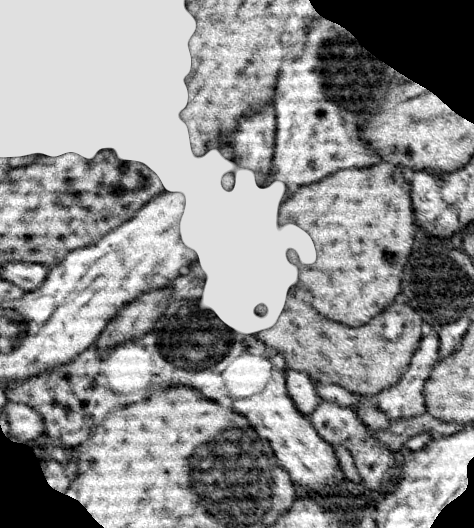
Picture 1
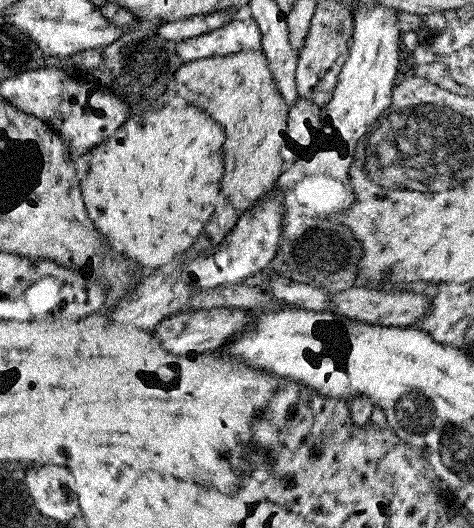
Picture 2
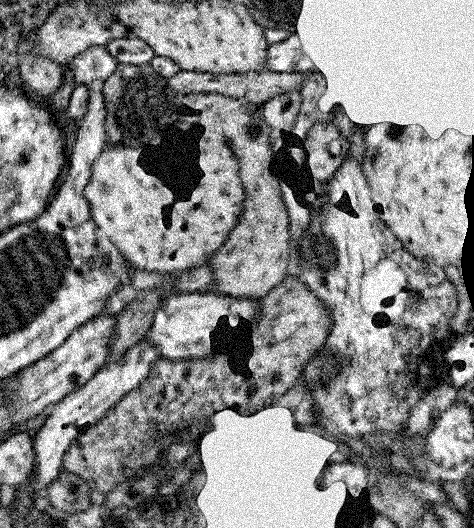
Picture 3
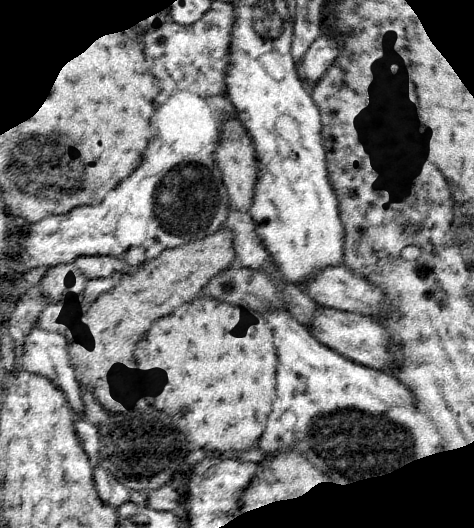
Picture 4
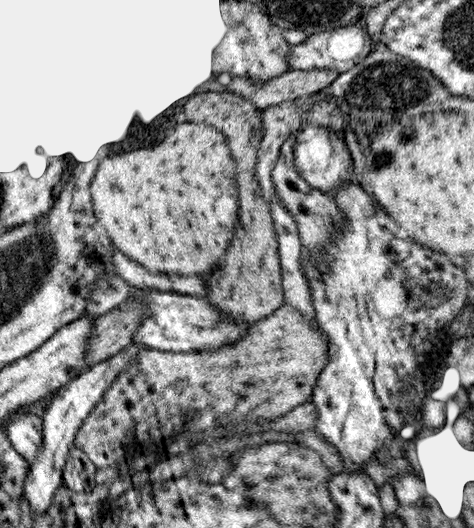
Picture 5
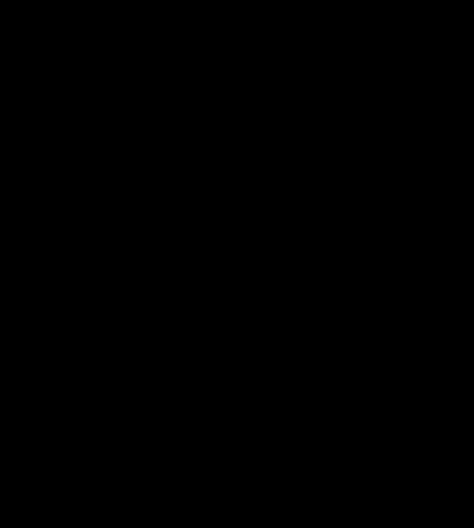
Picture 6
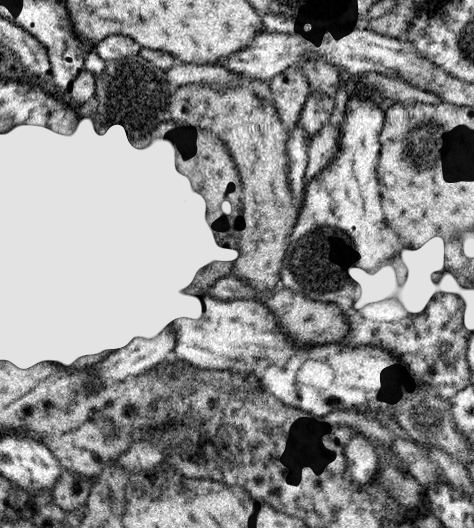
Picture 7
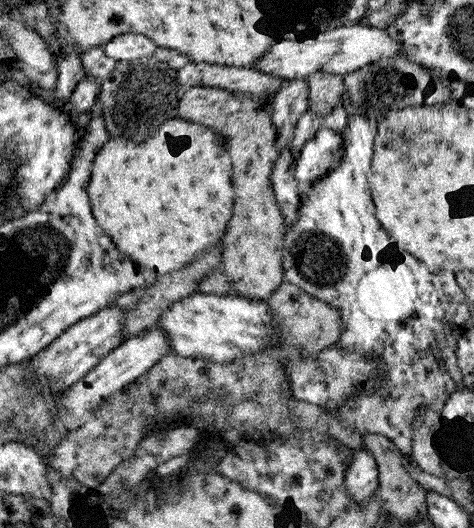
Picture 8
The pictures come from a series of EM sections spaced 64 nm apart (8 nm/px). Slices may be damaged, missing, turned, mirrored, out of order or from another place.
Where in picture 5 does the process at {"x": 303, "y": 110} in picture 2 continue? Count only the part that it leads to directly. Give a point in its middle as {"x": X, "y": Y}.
{"x": 317, "y": 155}

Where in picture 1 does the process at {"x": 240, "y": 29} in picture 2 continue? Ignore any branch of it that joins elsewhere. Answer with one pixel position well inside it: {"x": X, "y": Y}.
{"x": 405, "y": 400}

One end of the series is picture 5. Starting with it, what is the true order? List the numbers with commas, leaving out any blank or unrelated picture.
5, 3, 8, 7, 4, 1, 2

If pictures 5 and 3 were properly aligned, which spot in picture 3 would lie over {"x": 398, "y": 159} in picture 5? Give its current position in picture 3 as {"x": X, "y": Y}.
{"x": 389, "y": 153}

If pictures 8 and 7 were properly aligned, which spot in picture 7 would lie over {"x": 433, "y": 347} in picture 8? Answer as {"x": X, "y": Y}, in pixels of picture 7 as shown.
{"x": 439, "y": 347}

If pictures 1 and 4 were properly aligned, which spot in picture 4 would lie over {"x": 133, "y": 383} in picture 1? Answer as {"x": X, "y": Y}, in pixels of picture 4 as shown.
{"x": 173, "y": 121}

